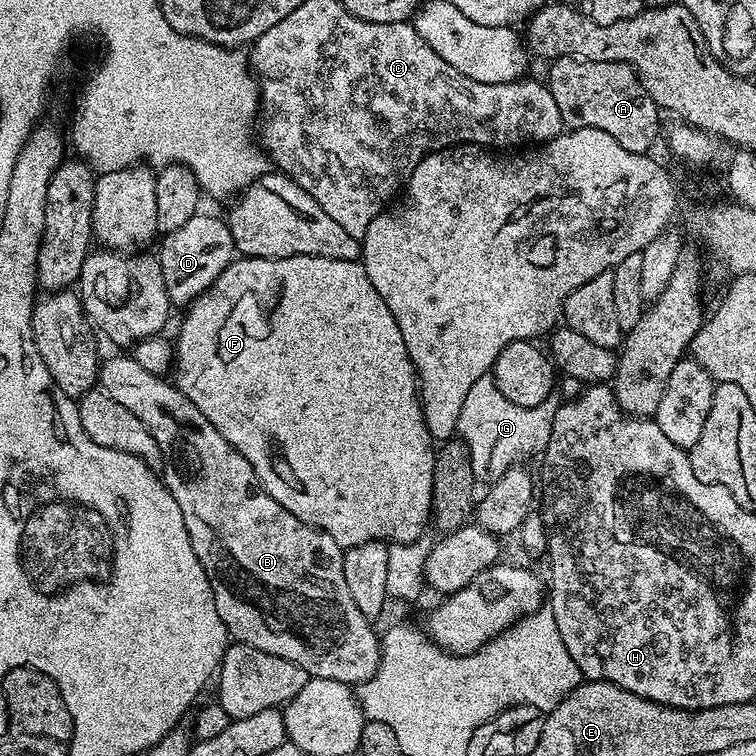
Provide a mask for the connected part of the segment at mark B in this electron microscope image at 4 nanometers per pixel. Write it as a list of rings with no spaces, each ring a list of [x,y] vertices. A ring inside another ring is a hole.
[[[131,354],[116,355],[120,356],[112,356],[108,361],[105,359],[99,365],[99,387],[103,388],[106,394],[110,394],[110,398],[115,398],[120,405],[126,406],[126,410],[130,410],[146,426],[146,430],[150,430],[154,442],[158,442],[160,460],[162,465],[164,464],[164,472],[162,471],[164,487],[170,490],[170,494],[174,494],[174,502],[178,502],[178,510],[182,510],[190,546],[212,587],[216,619],[224,623],[229,637],[246,646],[254,646],[254,650],[266,650],[266,654],[278,654],[278,658],[286,658],[286,662],[294,662],[294,666],[302,666],[302,670],[306,670],[310,678],[317,680],[330,678],[334,682],[342,682],[349,686],[359,686],[371,678],[380,665],[381,637],[378,632],[376,636],[375,630],[372,629],[375,628],[373,621],[365,618],[362,610],[354,606],[354,598],[350,598],[350,590],[346,586],[346,574],[342,570],[345,549],[341,548],[338,542],[334,542],[334,538],[330,538],[330,534],[326,534],[321,528],[310,526],[294,518],[290,510],[280,508],[278,502],[274,502],[274,498],[270,498],[270,494],[266,494],[266,490],[260,485],[260,479],[254,474],[250,462],[246,462],[246,458],[242,458],[242,454],[238,454],[238,450],[230,442],[226,442],[226,438],[222,438],[218,430],[214,430],[210,418],[206,418],[206,414],[202,414],[202,410],[198,410],[198,406],[194,406],[194,402],[190,402],[190,398],[186,398],[186,394],[182,394],[173,381],[171,384],[171,379],[150,374],[150,370],[142,370],[142,366],[138,366],[138,362]]]

